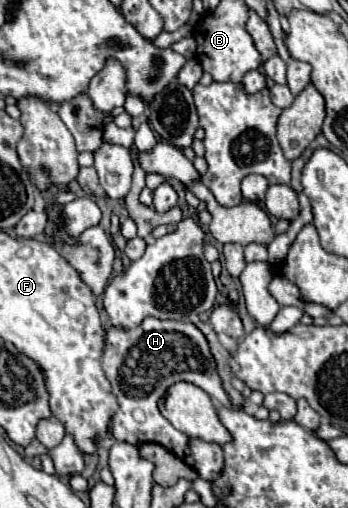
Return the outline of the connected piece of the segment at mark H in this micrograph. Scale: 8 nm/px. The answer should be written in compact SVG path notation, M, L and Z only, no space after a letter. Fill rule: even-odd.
M146 317L134 329L110 327L106 333L102 367L118 401L118 411L112 417L112 435L116 441L126 441L132 445L158 443L170 449L184 463L192 465L202 479L214 481L214 477L218 477L224 467L222 448L215 443L188 437L158 411L158 399L176 381L192 381L214 399L220 399L222 405L230 405L216 373L216 363L210 355L206 337L192 323L186 321L186 325L182 325L180 321Z

